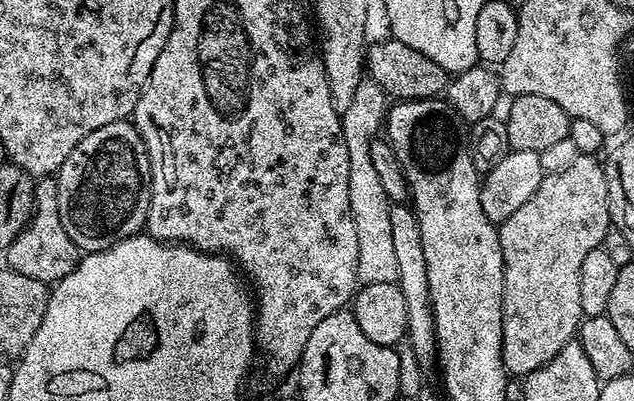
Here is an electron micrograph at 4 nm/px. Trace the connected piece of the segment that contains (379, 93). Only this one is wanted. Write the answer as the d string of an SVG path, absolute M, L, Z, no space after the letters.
M371 77L361 79L347 112L341 115L341 127L349 157L349 195L351 216L355 220L355 236L359 236L359 268L357 281L361 284L397 282L398 261L395 258L394 238L391 236L391 203L375 172L369 155L373 139L382 129L391 98Z

